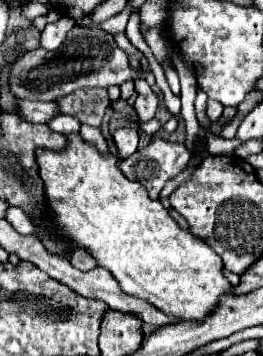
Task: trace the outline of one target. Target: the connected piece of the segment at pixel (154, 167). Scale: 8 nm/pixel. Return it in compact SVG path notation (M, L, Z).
M156 138L148 146L136 150L136 154L120 160L118 166L128 180L142 184L150 198L156 200L164 184L186 168L190 156L184 144Z

